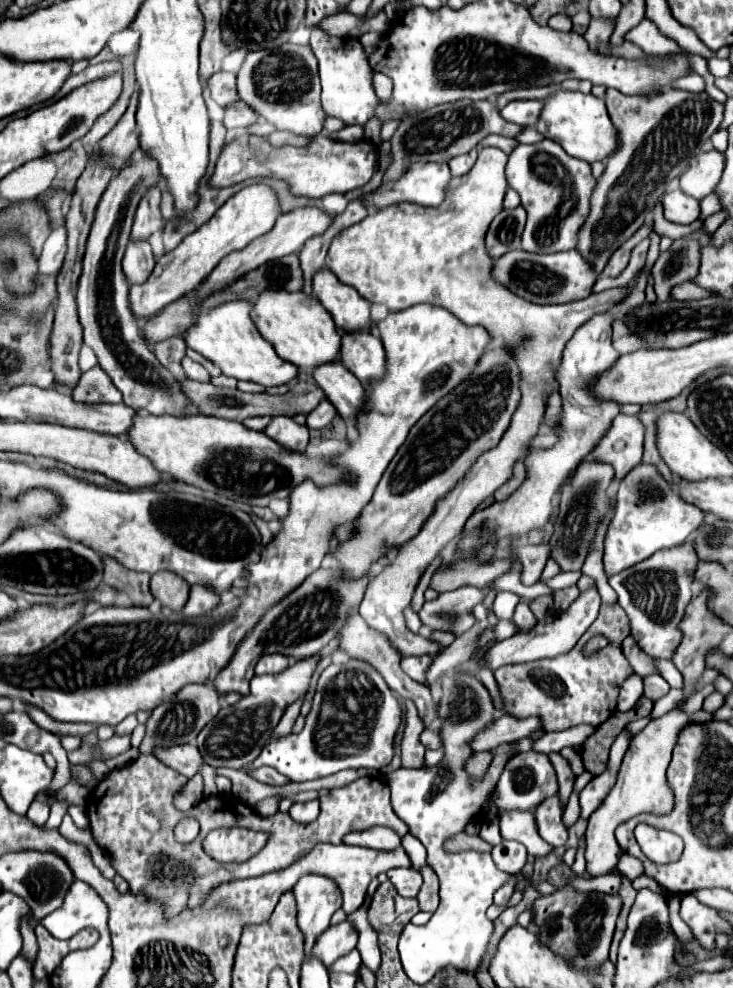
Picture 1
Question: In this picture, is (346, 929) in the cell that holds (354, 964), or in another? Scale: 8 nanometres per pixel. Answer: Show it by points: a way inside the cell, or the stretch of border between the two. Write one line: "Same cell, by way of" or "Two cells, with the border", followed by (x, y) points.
Two cells, with the border (328, 968), (335, 964), (336, 960), (348, 955), (348, 952), (357, 948)

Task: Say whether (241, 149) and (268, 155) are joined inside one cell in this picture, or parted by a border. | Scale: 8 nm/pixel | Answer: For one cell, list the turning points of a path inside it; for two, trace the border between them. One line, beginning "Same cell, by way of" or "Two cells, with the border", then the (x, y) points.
Same cell, by way of (254, 154)

